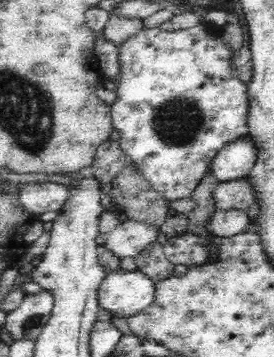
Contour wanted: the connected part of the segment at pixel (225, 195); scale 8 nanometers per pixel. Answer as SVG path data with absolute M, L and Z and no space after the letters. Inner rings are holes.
M245 178L237 181L221 183L214 191L215 207L217 210L224 211L230 208L243 209L251 215L251 224L256 222L257 209L255 204L255 195L247 187Z

